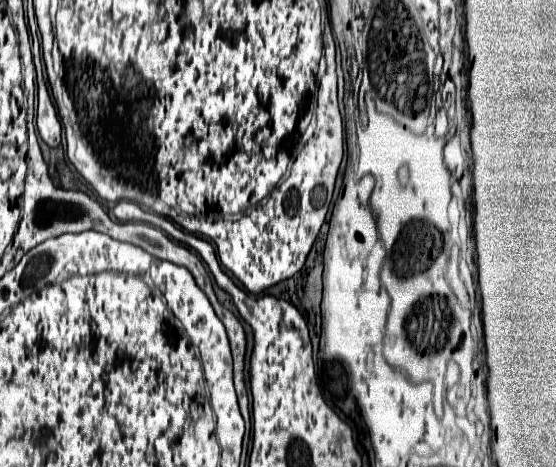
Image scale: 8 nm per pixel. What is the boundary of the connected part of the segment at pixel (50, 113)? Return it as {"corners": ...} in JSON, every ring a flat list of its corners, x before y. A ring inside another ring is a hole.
{"corners":[[32,37,33,49,32,56,37,74,37,95,38,95,38,108,36,108,36,126,38,132,42,136,42,140,48,146,58,146,60,144,60,134,62,134,62,126,56,114,56,108,52,104,52,98,48,91,47,82,44,78,41,44,38,38]]}

